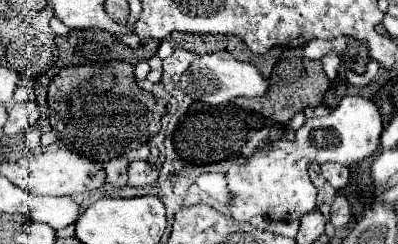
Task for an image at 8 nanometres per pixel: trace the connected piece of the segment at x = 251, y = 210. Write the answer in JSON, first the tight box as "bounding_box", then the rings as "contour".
{"bounding_box":[227,95,381,221],"contour":[[[359,95],[343,97],[341,105],[327,117],[305,119],[305,123],[297,129],[295,141],[279,139],[263,149],[257,149],[245,165],[231,167],[227,181],[231,191],[235,193],[235,203],[233,207],[229,207],[229,215],[241,221],[249,221],[255,215],[267,217],[269,221],[301,219],[303,215],[315,211],[317,201],[317,189],[307,175],[307,163],[313,159],[319,159],[319,163],[337,161],[341,165],[359,163],[361,159],[371,157],[377,151],[381,133],[381,113],[371,101]]]}

